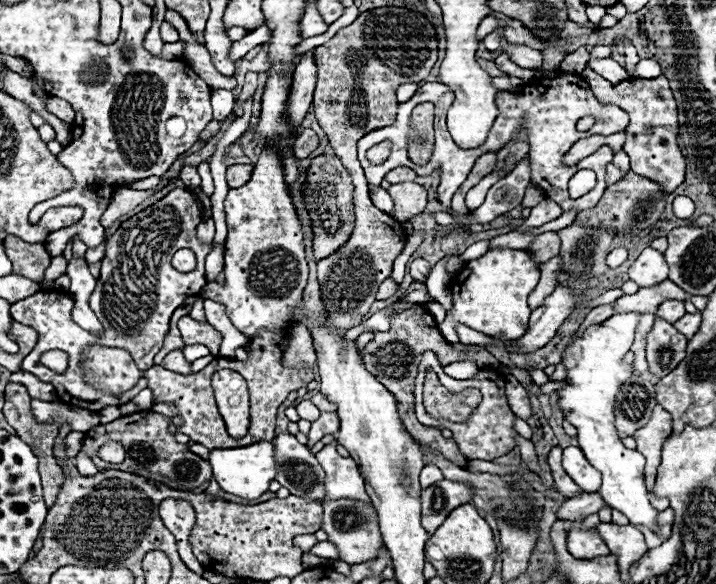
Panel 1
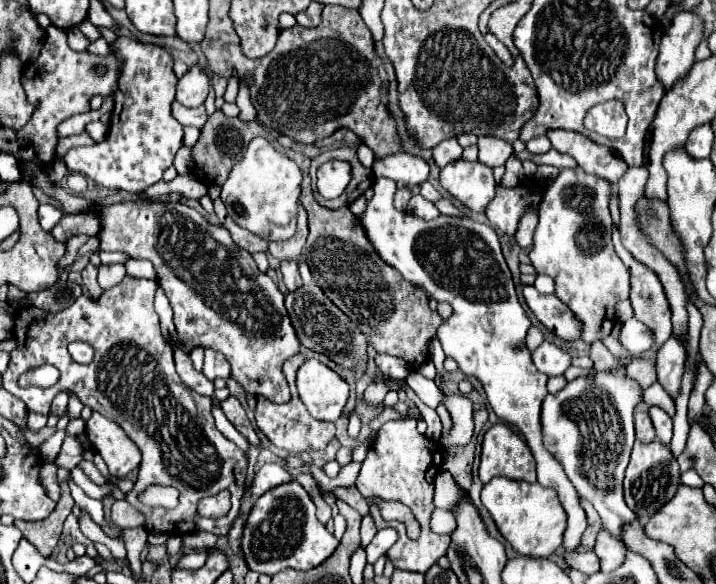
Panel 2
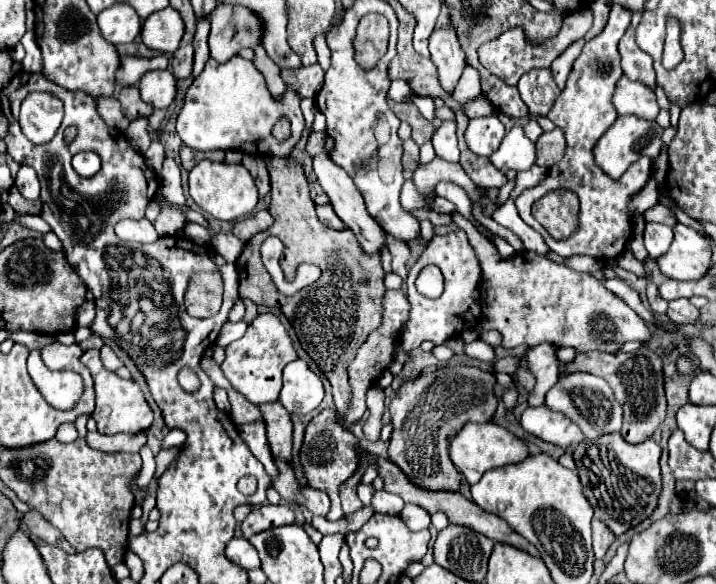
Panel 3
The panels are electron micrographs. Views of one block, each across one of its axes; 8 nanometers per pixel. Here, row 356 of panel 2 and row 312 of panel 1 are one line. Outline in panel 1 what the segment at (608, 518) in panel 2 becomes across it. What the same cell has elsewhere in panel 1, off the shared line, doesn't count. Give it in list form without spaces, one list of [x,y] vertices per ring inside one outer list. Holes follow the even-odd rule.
[[[636,312],[614,314],[602,324],[586,328],[568,348],[562,352],[562,362],[566,366],[566,386],[558,390],[558,406],[564,418],[578,430],[578,446],[586,454],[588,462],[602,472],[600,496],[604,502],[628,516],[630,524],[644,524],[648,528],[656,526],[656,514],[648,500],[648,488],[644,484],[644,456],[636,450],[628,450],[614,428],[614,406],[620,386],[634,374],[634,366],[622,362],[630,352],[634,342],[634,332],[638,326]]]

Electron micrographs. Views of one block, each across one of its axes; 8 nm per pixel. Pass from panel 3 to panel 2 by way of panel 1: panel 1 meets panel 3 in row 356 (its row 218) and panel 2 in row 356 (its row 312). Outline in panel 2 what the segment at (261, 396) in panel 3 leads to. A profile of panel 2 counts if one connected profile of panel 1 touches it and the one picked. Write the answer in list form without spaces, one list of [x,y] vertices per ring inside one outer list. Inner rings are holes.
[[[28,164],[28,168],[20,168],[20,176],[26,170],[36,172],[32,186],[58,200],[64,214],[86,210],[98,214],[100,250],[124,252],[128,258],[150,260],[154,264],[158,284],[174,310],[178,346],[184,352],[190,354],[192,348],[218,350],[228,358],[232,376],[246,392],[254,396],[262,394],[274,404],[290,400],[290,390],[280,368],[290,356],[298,354],[300,342],[284,308],[284,294],[268,274],[256,268],[254,258],[232,242],[226,228],[210,224],[182,202],[144,200],[104,206],[60,188],[48,178],[46,168]]]

